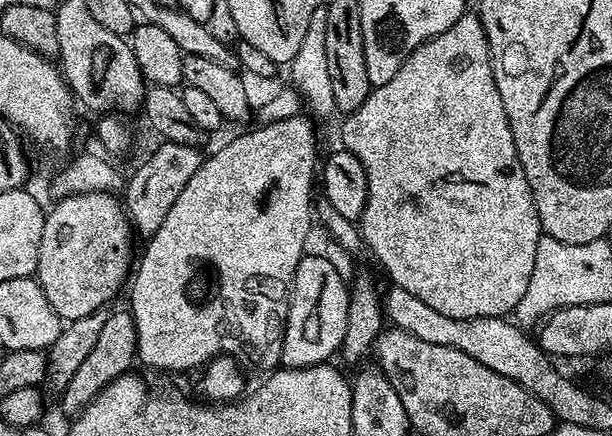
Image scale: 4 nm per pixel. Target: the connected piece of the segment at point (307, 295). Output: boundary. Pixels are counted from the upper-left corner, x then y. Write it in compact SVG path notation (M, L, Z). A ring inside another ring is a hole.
M308 253L297 264L295 279L291 282L291 301L287 303L287 326L283 330L282 365L287 368L305 368L306 366L321 366L340 353L345 324L349 320L349 286L343 283L339 270L327 258L319 254Z

